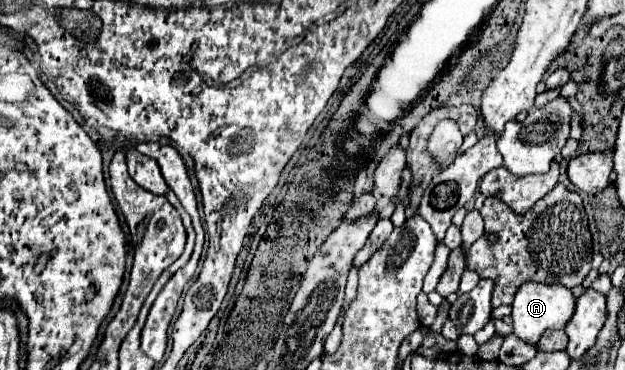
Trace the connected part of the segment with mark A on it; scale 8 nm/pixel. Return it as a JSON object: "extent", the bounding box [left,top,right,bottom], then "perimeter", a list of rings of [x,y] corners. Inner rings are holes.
{"extent":[512,283,576,343],"perimeter":[[[524,283],[514,297],[512,303],[512,327],[514,335],[528,341],[538,343],[546,329],[564,329],[568,319],[572,317],[576,305],[576,297],[564,285],[546,285],[546,283]]]}

